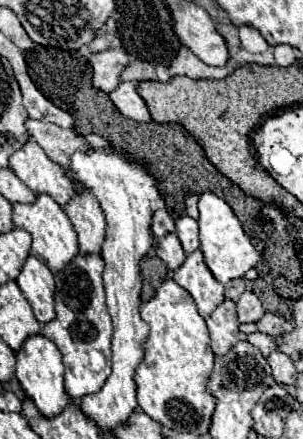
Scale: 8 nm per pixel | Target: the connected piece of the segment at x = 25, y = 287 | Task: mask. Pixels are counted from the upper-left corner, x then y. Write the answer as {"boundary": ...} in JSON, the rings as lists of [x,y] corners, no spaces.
{"boundary":[[[29,255],[29,259],[23,265],[21,275],[17,277],[17,285],[23,291],[25,299],[31,303],[33,313],[39,323],[47,323],[55,319],[55,277],[47,269],[45,263]]]}

